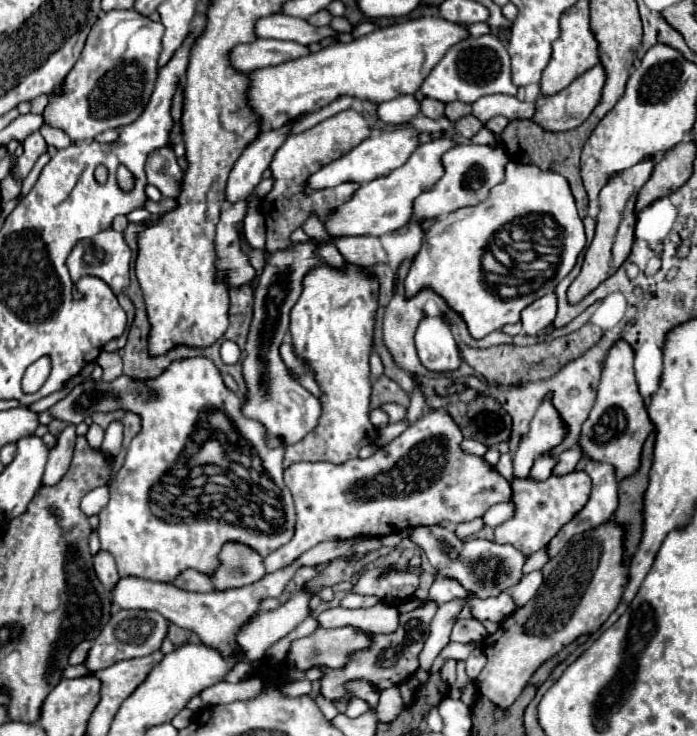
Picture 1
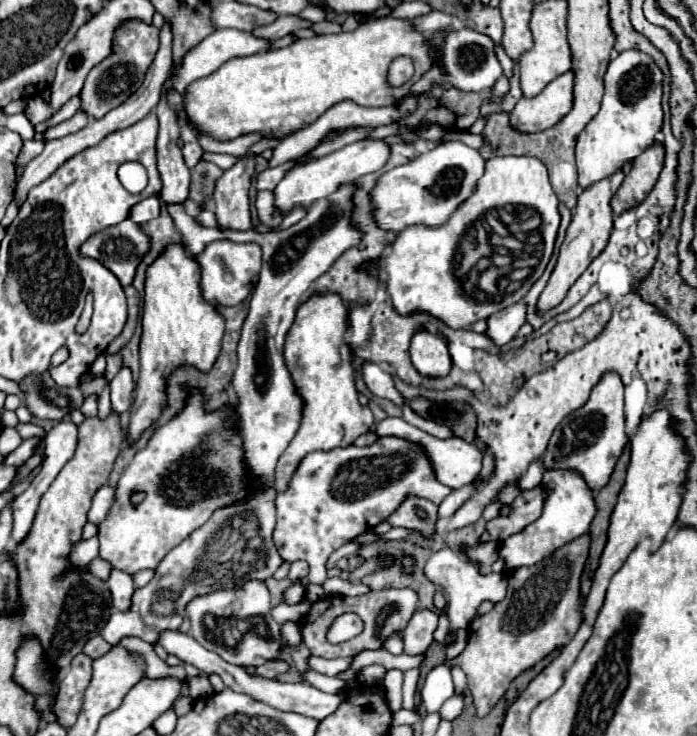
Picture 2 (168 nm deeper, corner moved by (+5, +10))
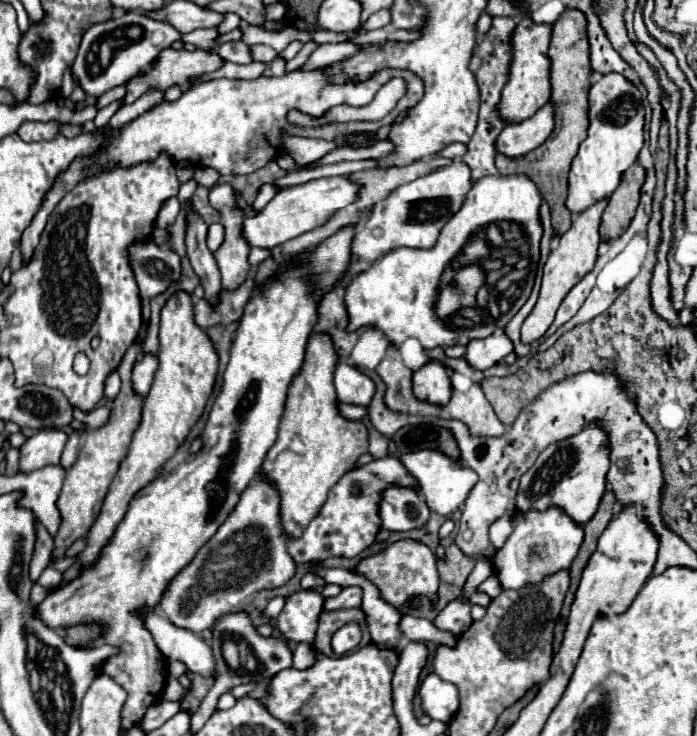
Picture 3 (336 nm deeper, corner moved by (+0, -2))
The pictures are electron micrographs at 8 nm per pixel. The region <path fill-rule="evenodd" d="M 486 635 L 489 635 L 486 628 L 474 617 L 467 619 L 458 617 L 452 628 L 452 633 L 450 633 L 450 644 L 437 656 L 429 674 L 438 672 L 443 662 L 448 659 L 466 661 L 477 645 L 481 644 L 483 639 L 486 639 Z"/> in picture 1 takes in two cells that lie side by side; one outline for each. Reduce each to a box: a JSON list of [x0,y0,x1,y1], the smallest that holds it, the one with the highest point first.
[[450,617,486,644],[429,641,477,675]]

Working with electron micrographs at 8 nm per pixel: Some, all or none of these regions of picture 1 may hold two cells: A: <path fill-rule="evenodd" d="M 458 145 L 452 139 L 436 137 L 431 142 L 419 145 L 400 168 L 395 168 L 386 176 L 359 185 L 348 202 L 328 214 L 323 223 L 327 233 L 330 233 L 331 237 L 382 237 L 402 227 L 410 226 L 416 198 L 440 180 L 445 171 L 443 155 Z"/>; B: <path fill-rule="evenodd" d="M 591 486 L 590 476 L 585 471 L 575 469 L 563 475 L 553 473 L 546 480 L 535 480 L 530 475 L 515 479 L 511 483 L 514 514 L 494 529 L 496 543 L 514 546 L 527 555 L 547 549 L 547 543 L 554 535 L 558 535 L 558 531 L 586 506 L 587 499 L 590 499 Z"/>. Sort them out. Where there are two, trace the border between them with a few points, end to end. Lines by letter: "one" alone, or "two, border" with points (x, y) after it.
A: one
B: one

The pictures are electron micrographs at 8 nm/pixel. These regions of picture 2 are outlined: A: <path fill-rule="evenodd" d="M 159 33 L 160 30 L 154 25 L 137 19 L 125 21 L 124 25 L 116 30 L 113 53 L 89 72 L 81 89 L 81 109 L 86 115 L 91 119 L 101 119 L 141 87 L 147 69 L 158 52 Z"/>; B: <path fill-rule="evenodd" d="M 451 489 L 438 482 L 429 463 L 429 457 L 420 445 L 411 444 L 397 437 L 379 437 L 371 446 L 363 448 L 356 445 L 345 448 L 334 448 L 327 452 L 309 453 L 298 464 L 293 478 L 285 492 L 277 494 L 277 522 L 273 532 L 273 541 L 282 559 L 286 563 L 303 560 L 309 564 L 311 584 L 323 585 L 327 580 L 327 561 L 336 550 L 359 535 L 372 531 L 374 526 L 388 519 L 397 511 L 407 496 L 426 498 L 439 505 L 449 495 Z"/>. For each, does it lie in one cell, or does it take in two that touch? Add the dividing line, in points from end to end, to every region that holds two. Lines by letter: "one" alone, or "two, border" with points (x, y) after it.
A: one
B: one

